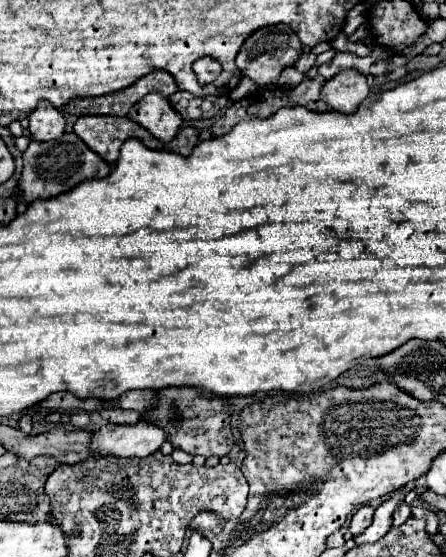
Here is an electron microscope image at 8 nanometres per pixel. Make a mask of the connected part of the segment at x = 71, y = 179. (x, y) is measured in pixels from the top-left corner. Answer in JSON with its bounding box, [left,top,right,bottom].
[17,132,111,202]

